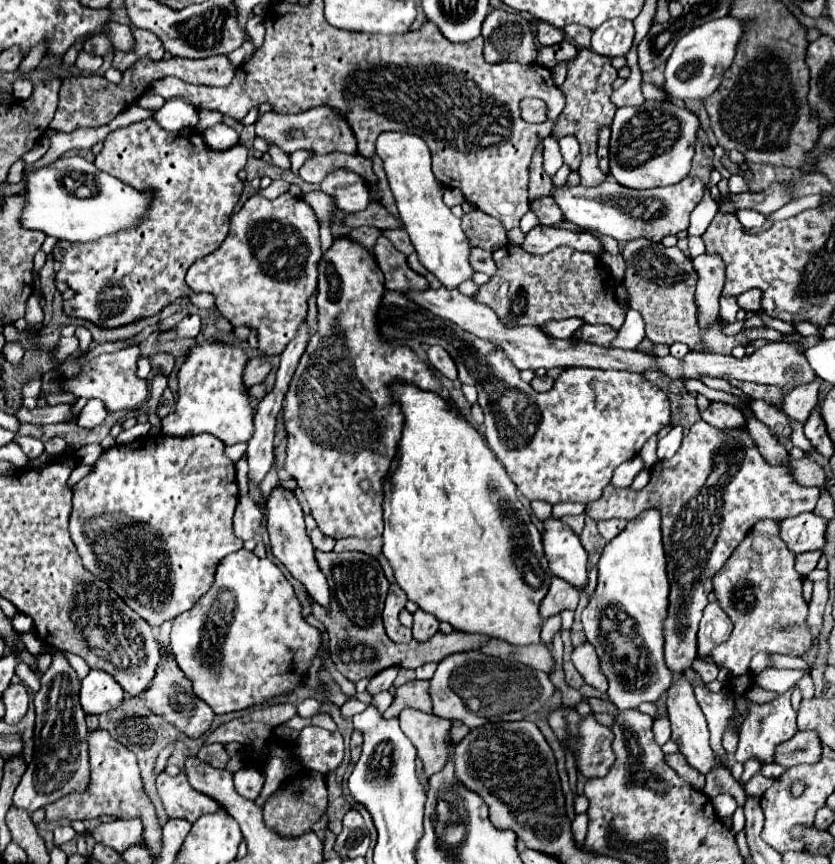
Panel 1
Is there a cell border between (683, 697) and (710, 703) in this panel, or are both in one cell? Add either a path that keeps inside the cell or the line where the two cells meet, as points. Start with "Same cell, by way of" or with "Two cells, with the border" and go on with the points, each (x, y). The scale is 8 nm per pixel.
Two cells, with the border (694, 688), (697, 702), (708, 724), (710, 745), (715, 751), (717, 764)

